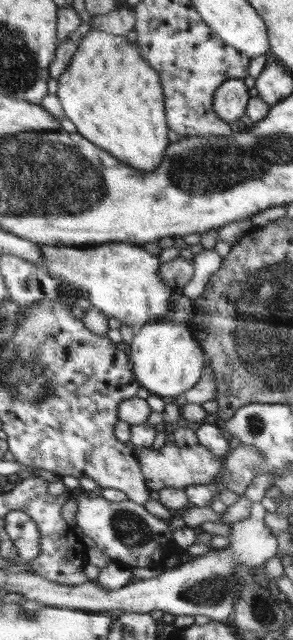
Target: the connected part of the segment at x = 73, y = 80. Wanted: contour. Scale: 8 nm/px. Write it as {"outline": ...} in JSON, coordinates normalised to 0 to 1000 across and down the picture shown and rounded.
{"outline":[[[331,44],[304,45],[266,70],[249,92],[198,122],[191,145],[222,184],[259,195],[263,209],[355,233],[430,258],[526,270],[580,225],[570,208],[560,148],[546,117],[474,86],[468,69],[440,55],[396,56]]]}

